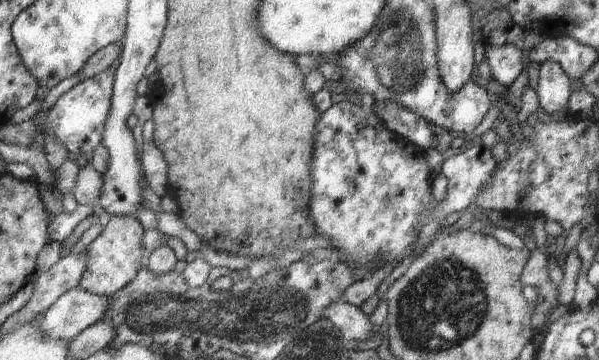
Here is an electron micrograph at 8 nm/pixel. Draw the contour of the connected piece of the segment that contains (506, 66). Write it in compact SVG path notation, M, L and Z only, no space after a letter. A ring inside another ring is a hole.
M485 43L484 48L483 61L487 61L492 79L507 88L521 73L521 50L507 43L499 47Z

